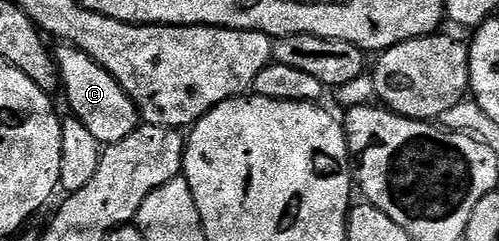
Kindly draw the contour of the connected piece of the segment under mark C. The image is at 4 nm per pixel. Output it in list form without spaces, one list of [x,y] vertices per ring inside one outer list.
[[[60,44],[54,50],[56,67],[60,69],[60,85],[62,95],[68,101],[71,117],[77,118],[86,129],[94,135],[94,140],[100,142],[101,147],[118,144],[118,140],[126,140],[130,132],[134,132],[141,125],[142,119],[130,96],[120,87],[118,80],[106,72],[86,52],[77,46]]]

